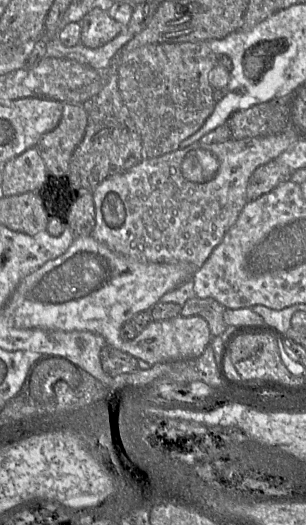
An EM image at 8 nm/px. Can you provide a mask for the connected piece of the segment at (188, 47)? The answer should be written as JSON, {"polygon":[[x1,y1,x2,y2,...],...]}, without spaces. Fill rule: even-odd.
{"polygon":[[206,42,160,43,148,44,129,52,122,59,118,67,118,88,124,105,140,135,144,158,156,158,179,149,180,143,197,132,214,111,216,103,213,101,214,88,208,81,209,72,217,65,217,55,209,48]]}

